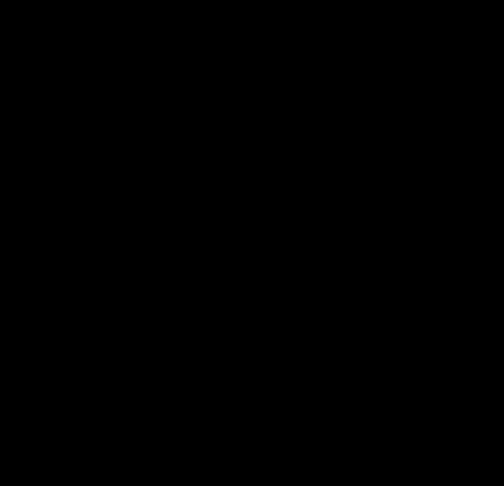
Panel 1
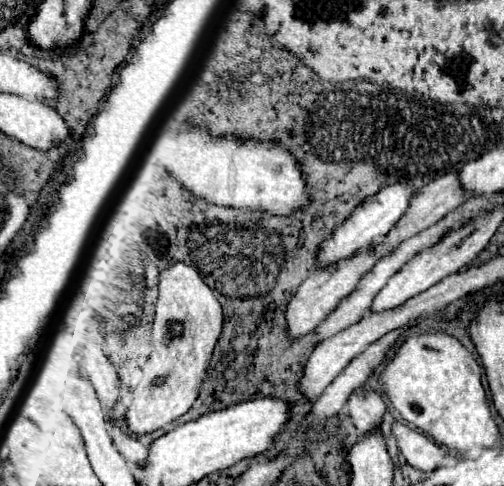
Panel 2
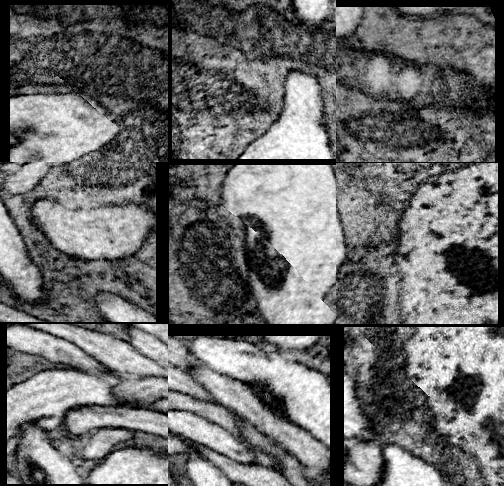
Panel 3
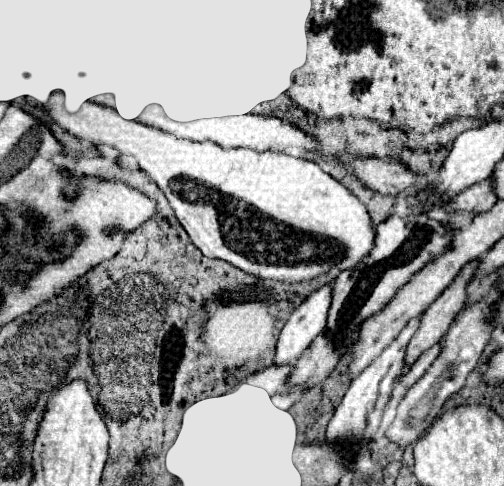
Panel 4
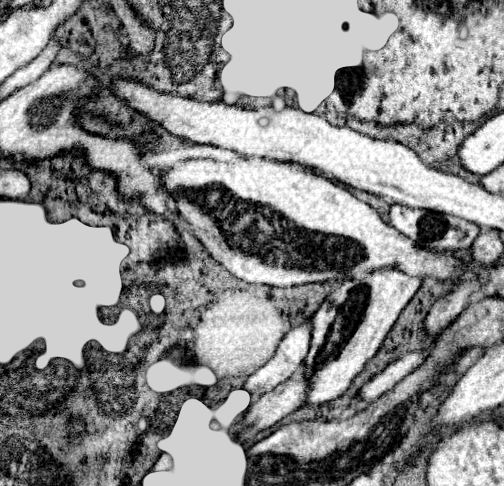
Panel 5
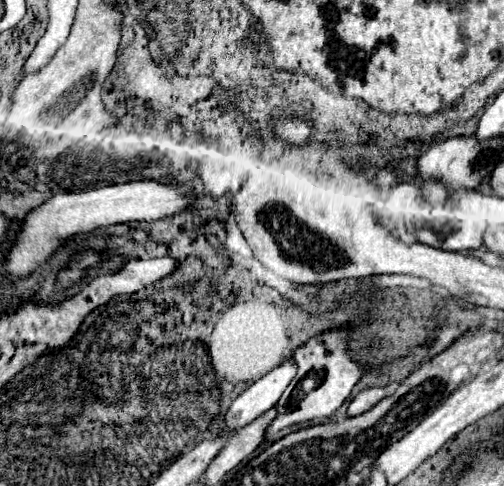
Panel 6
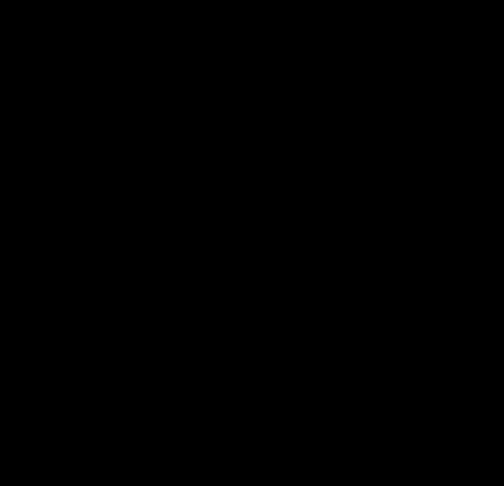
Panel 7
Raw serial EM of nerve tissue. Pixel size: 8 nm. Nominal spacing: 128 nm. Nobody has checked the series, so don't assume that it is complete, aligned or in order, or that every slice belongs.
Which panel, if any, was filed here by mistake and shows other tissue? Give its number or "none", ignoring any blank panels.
none

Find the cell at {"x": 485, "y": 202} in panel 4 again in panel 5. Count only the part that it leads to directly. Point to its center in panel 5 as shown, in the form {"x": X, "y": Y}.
{"x": 501, "y": 182}

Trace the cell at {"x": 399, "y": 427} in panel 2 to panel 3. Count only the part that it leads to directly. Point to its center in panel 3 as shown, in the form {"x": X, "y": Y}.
{"x": 101, "y": 444}

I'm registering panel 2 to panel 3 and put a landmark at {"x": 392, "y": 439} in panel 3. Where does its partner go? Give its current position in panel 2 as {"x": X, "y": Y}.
{"x": 464, "y": 144}

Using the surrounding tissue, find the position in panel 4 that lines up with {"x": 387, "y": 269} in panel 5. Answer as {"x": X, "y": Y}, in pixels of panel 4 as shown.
{"x": 383, "y": 272}

